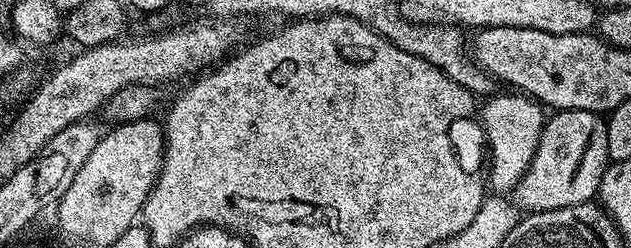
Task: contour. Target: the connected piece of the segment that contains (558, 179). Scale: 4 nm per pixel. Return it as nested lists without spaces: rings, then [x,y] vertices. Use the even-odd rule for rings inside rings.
[[[560,109],[546,118],[537,151],[513,193],[523,197],[522,208],[532,213],[580,205],[598,194],[608,164],[606,120],[598,113]]]

